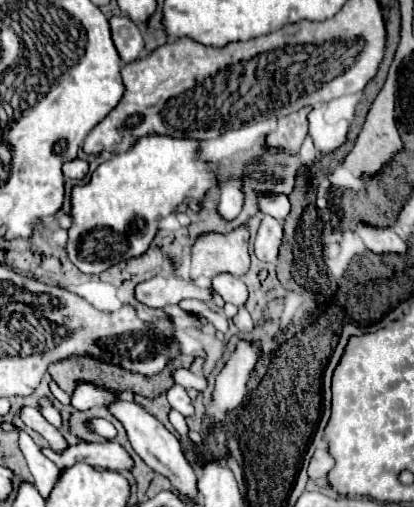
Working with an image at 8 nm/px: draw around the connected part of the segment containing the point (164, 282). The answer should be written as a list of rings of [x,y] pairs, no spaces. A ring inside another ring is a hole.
[[[156,275],[154,279],[148,279],[136,285],[134,297],[146,307],[162,309],[166,305],[178,303],[180,299],[202,299],[210,303],[210,289],[198,289],[190,281],[176,275],[172,277]]]

